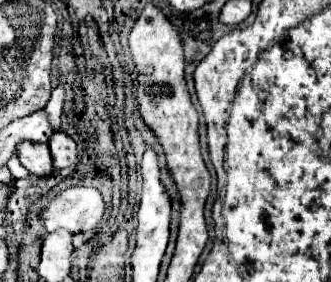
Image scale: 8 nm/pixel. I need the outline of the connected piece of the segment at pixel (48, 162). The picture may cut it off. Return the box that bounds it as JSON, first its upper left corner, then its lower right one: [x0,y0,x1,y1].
[17,141,55,177]

